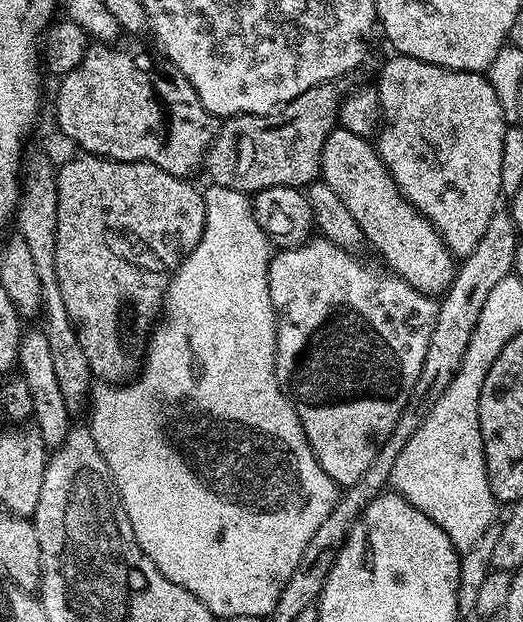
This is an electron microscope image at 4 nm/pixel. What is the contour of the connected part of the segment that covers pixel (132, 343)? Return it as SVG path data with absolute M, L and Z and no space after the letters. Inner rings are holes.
M77 155L56 169L58 179L58 210L56 211L56 279L60 283L60 295L64 297L64 307L68 307L68 319L72 319L76 339L80 339L80 347L84 347L84 356L88 358L91 374L104 383L126 383L139 372L144 360L150 334L159 320L166 303L166 288L174 272L182 265L186 255L200 243L200 235L204 235L204 199L199 186L194 186L187 178L168 175L160 167L147 161L110 161L106 157L93 155Z

